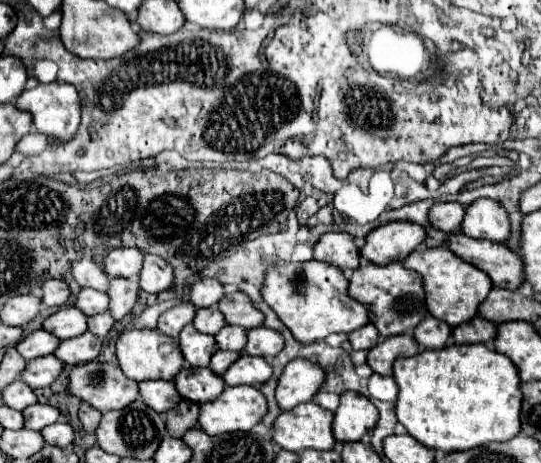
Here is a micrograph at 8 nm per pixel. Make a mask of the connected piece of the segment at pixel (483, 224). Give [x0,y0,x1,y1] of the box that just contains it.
[462,199,510,243]

